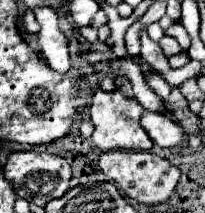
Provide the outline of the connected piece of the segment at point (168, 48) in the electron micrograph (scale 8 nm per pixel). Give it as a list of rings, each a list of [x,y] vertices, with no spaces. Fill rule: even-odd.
[[[162,36],[162,40],[160,40],[160,46],[162,46],[162,50],[164,50],[164,54],[166,56],[174,56],[174,54],[180,54],[182,52],[182,48],[180,48],[180,44],[172,38],[172,36]]]

